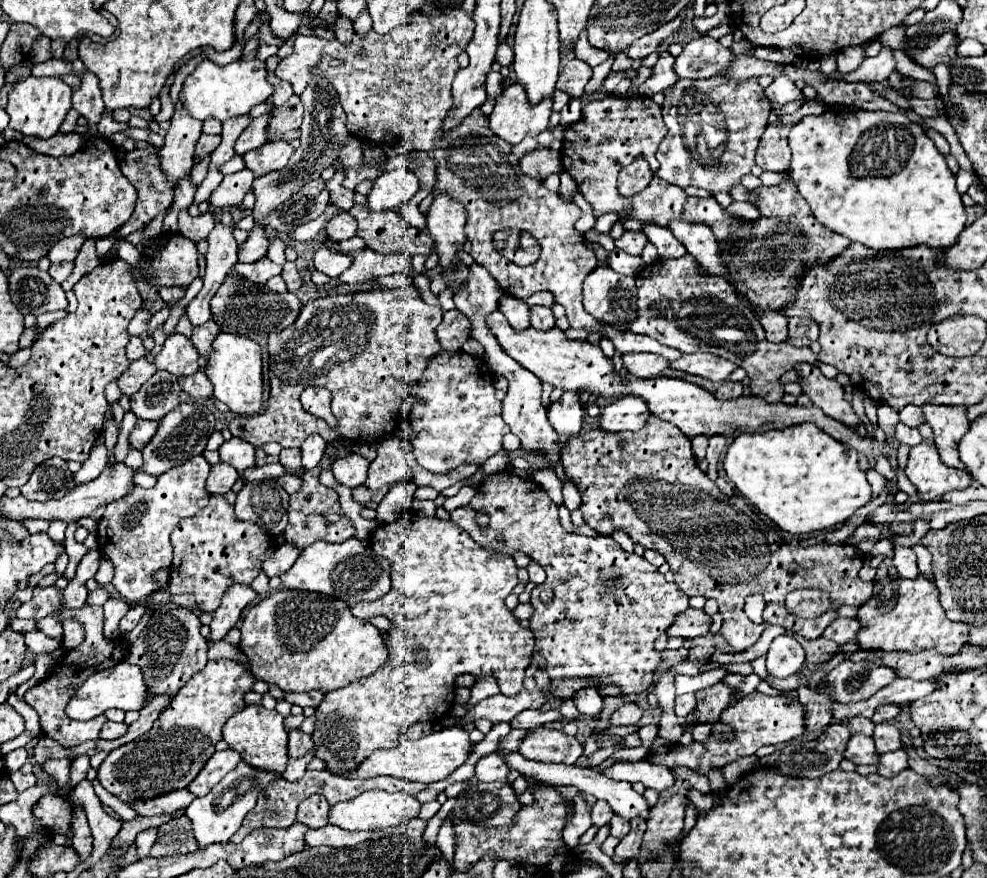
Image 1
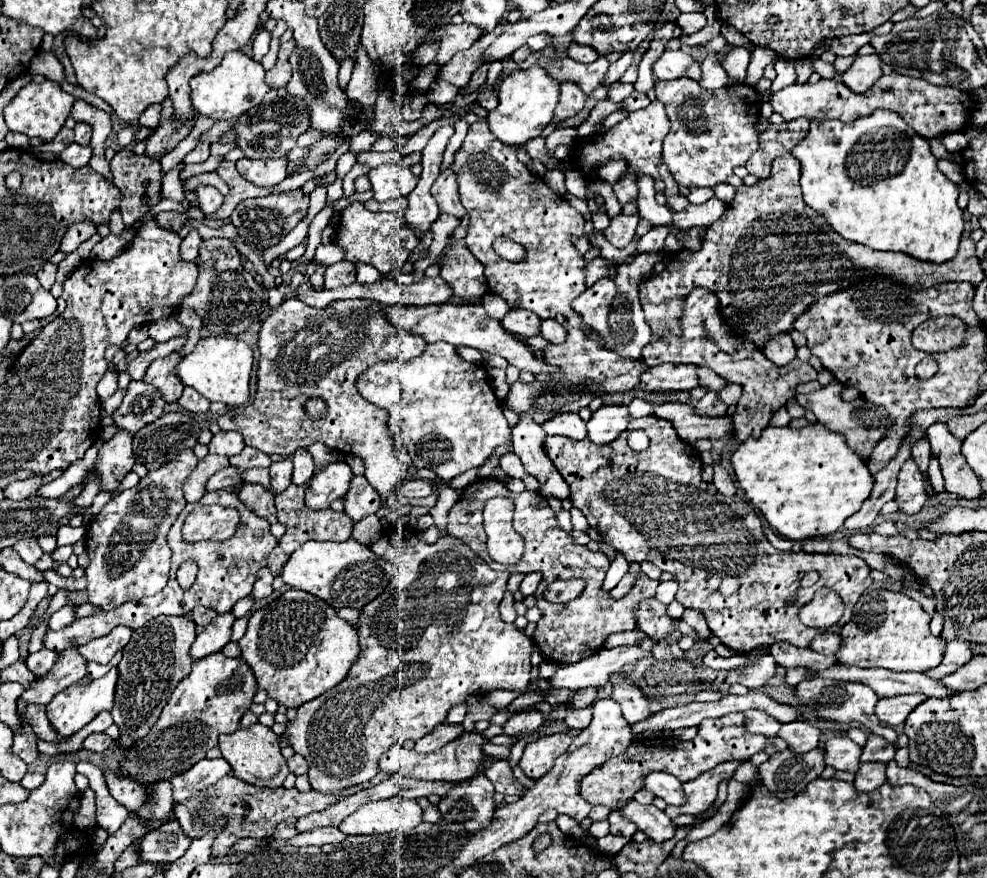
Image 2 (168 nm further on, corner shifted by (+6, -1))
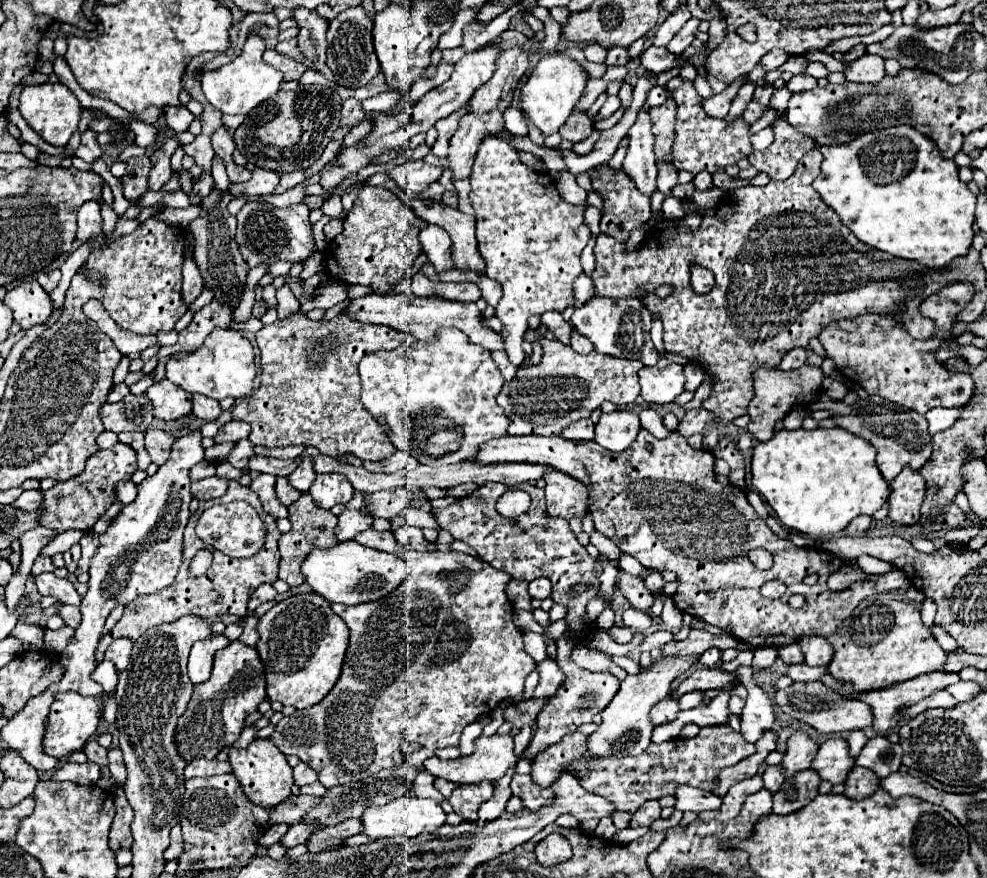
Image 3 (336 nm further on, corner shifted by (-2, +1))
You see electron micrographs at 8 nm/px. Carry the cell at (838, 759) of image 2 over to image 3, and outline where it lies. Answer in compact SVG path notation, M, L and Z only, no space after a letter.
M828 738L822 742L812 762L812 768L820 774L820 778L832 784L844 782L852 766L856 766L856 758L852 758L850 746L844 738Z

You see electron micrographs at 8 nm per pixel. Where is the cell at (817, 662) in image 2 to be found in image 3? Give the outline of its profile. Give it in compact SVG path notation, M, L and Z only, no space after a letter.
M788 644L784 648L778 648L778 658L784 664L802 664L804 652L800 652L800 644Z

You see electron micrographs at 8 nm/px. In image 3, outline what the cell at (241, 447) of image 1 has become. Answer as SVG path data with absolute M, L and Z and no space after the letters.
M232 420L232 422L224 424L224 426L220 426L214 442L216 444L222 444L222 442L234 442L236 444L242 438L248 438L248 434L250 434L250 426L246 422L234 422Z

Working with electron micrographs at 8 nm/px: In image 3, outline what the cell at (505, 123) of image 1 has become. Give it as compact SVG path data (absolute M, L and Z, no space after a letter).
M548 54L540 60L540 64L530 74L530 78L520 88L520 108L522 108L524 116L544 136L550 136L550 134L558 132L558 128L564 124L564 120L570 116L570 112L578 104L582 90L586 86L586 80L588 80L588 74L576 60L572 60L564 54Z

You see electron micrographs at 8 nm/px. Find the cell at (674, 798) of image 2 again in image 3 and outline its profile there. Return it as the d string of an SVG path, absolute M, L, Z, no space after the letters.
M680 784L674 792L676 798L676 810L692 810L692 812L702 812L702 810L718 810L722 804L722 798L712 794L712 792L704 792L692 786L684 786Z

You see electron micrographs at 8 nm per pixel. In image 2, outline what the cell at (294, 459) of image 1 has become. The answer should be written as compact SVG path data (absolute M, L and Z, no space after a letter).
M290 458L282 460L282 462L274 462L270 466L270 492L272 494L280 494L288 488L290 484L290 478L292 478L292 462Z

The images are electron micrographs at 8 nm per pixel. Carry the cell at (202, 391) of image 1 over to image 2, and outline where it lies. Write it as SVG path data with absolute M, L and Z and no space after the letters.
M188 386L184 388L178 404L180 404L184 410L188 410L188 412L208 412L208 408L210 408L210 402L208 402L204 396L196 394L196 392L194 392L192 388L188 388Z

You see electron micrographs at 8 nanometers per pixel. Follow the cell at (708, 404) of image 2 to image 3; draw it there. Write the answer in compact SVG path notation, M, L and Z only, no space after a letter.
M696 408L696 410L688 410L686 416L682 418L682 422L678 424L678 432L682 436L690 436L696 432L704 432L704 428L716 422L716 416L712 416L712 412L706 412L704 408Z

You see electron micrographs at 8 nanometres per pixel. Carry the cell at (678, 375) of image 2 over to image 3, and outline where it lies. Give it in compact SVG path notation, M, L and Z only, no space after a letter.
M662 358L656 366L642 368L638 372L642 392L640 396L648 404L668 404L674 402L676 396L684 392L686 376L684 376L684 366L672 364L666 358Z

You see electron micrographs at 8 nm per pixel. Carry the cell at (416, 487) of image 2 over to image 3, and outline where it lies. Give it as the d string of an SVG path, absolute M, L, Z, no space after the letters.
M408 488L380 490L374 494L368 494L366 512L370 512L374 518L394 520L412 500L414 500L414 494Z

